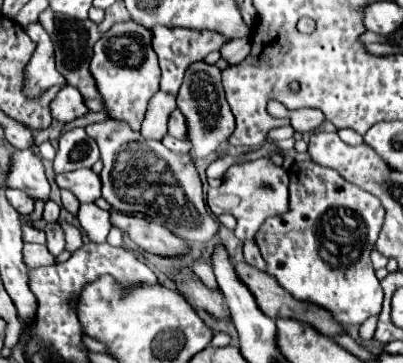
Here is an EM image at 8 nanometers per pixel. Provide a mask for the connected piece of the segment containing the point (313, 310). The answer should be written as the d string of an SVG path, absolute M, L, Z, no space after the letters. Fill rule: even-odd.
M237 263L237 273L239 273L241 281L243 281L243 283L251 289L251 293L255 295L259 309L261 309L265 315L269 315L271 319L275 319L275 317L291 317L291 319L309 323L311 327L315 327L319 333L323 333L323 335L327 335L327 337L335 337L335 335L343 335L343 333L345 333L343 325L335 325L335 321L331 321L331 317L327 317L327 313L323 313L323 309L319 309L317 305L307 305L307 303L303 303L303 301L295 301L295 299L275 281L275 277L271 277L269 273L259 271L257 267L253 267L253 265L249 265L249 263Z

